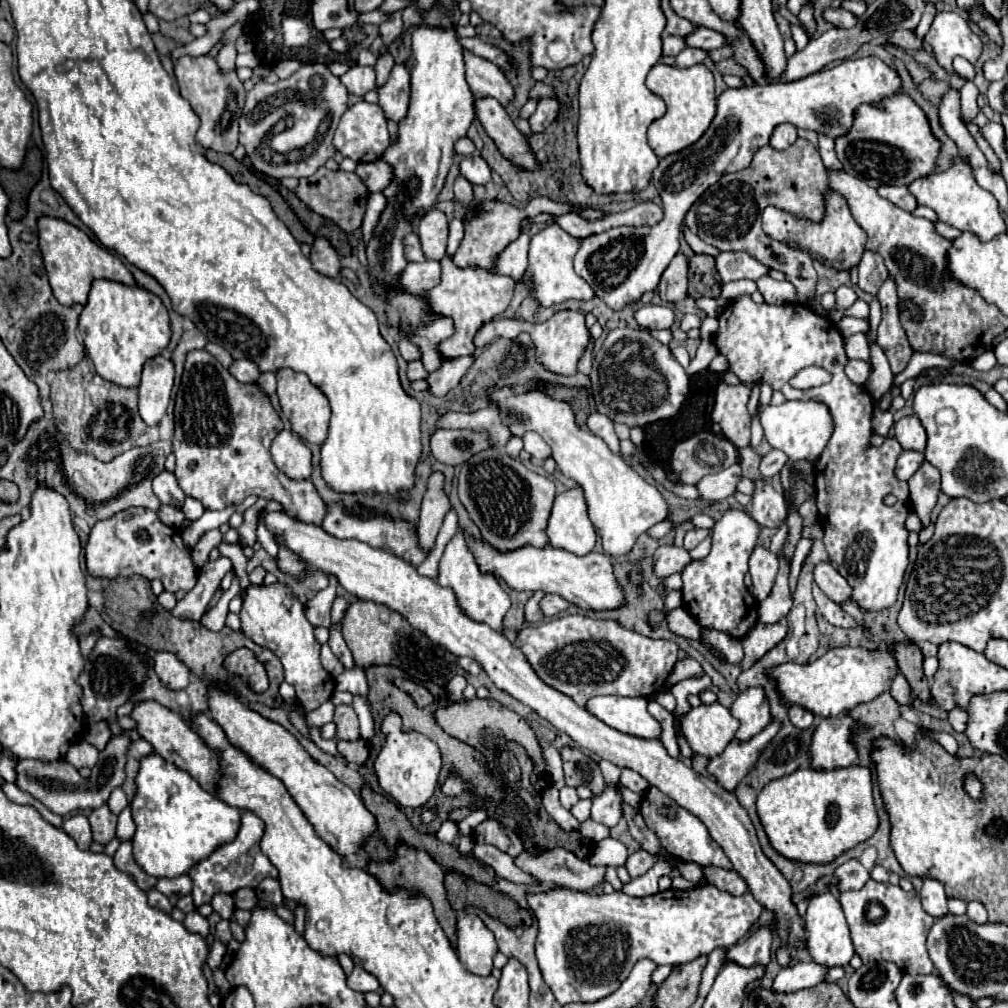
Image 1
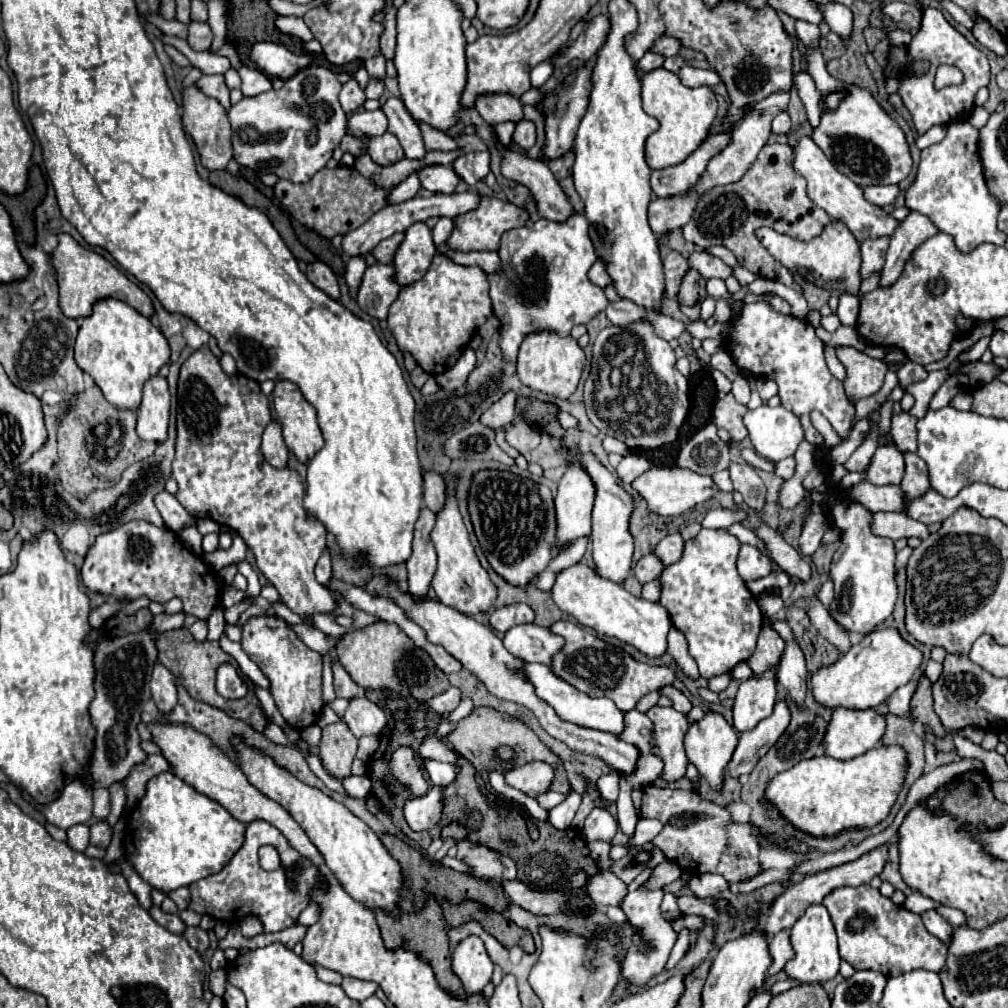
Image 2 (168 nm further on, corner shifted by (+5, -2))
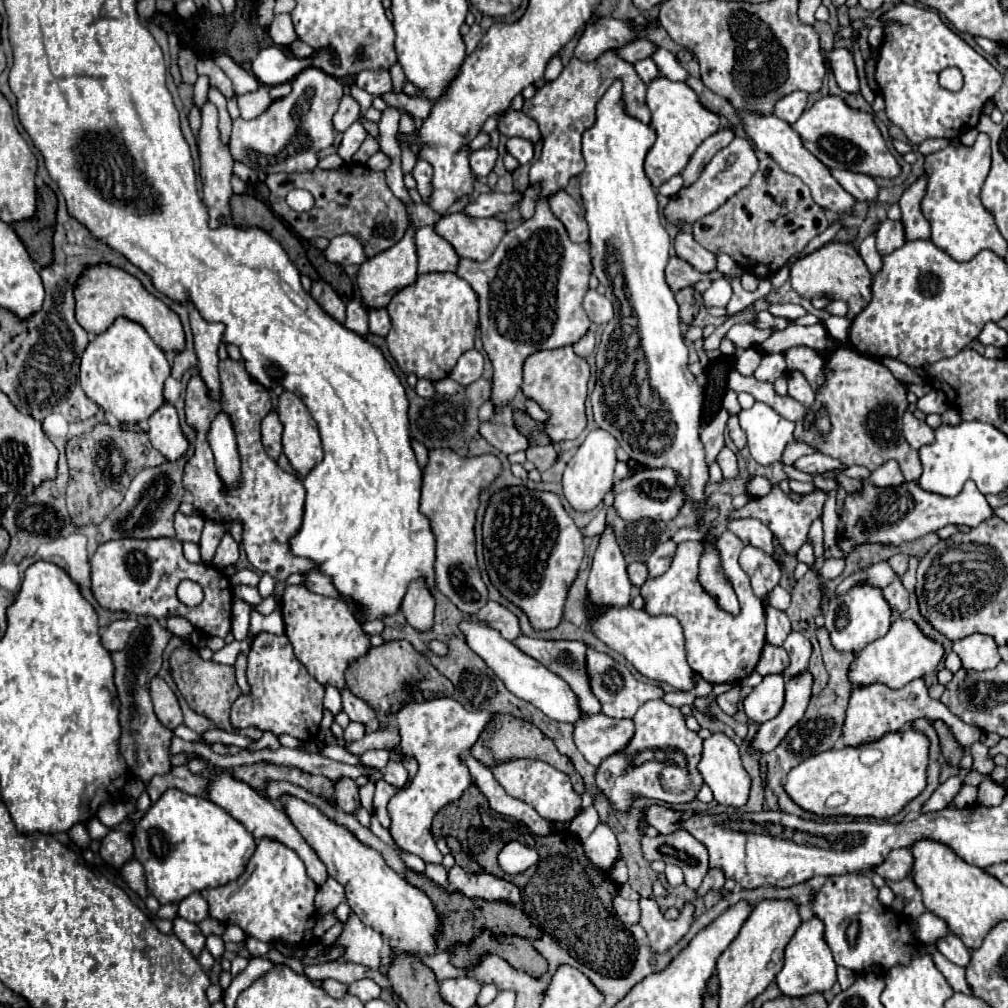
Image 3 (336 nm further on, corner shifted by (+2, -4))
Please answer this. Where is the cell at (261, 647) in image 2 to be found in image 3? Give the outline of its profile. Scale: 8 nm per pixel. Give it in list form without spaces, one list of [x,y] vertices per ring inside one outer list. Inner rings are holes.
[[[259,633],[253,639],[249,657],[247,657],[247,681],[249,681],[249,697],[239,697],[233,707],[231,707],[231,725],[235,729],[245,729],[245,727],[257,727],[259,731],[269,731],[273,735],[293,735],[301,741],[313,741],[319,735],[319,723],[323,717],[323,695],[325,687],[317,683],[309,671],[297,661],[293,655],[293,647],[285,635],[269,635],[269,633]]]

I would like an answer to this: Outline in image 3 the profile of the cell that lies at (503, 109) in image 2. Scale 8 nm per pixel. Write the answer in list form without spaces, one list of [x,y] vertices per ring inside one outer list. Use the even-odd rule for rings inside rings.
[[[513,109],[505,111],[505,115],[501,117],[499,131],[505,137],[523,137],[531,143],[537,143],[541,139],[537,123],[531,117],[527,117],[523,111],[513,111]]]

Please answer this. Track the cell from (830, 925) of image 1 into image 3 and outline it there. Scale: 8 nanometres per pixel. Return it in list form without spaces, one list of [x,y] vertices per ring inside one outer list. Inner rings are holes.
[[[811,917],[809,921],[801,923],[799,929],[795,931],[795,935],[791,937],[791,941],[785,947],[785,965],[777,975],[777,987],[783,995],[787,997],[805,997],[811,993],[825,993],[829,991],[835,981],[837,981],[837,965],[833,961],[831,949],[827,947],[825,939],[823,939],[823,923],[817,917]]]

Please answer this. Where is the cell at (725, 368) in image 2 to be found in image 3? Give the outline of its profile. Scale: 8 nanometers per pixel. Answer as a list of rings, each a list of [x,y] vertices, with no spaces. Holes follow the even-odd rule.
[[[839,347],[825,363],[825,381],[823,387],[815,393],[815,403],[811,405],[813,415],[819,415],[821,409],[827,411],[831,421],[829,433],[819,433],[815,421],[811,427],[805,427],[807,409],[799,401],[789,395],[777,395],[773,383],[757,381],[755,377],[743,377],[737,371],[729,375],[729,389],[741,393],[747,391],[755,397],[755,401],[763,401],[781,413],[785,419],[791,419],[795,427],[795,441],[803,441],[815,447],[819,453],[835,457],[849,465],[865,465],[867,469],[875,469],[877,465],[895,459],[907,481],[917,481],[921,475],[921,461],[917,451],[903,439],[903,413],[909,407],[907,389],[899,379],[891,375],[891,371],[874,357],[857,353],[855,349]]]

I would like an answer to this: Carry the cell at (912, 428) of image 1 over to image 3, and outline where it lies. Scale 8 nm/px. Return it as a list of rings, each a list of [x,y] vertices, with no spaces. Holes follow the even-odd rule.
[[[907,411],[903,417],[903,435],[913,449],[919,449],[919,447],[935,441],[933,429],[925,421],[919,421],[911,411]]]

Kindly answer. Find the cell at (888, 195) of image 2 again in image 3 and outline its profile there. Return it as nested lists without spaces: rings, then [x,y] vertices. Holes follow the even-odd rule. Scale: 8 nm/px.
[[[829,169],[831,175],[837,179],[837,183],[851,193],[857,201],[873,201],[877,199],[877,185],[869,175],[859,175],[853,171],[843,171],[843,169]]]

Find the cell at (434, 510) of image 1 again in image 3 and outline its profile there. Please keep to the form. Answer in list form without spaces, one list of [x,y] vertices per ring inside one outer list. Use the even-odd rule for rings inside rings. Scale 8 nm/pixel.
[[[417,579],[409,585],[407,595],[403,599],[403,613],[407,623],[417,631],[429,631],[433,627],[433,609],[435,599],[431,591],[425,587],[423,579]]]

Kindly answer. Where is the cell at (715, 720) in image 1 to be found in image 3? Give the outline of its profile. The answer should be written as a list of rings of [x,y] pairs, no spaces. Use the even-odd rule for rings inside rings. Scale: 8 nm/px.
[[[713,733],[709,739],[703,741],[703,757],[699,763],[699,771],[705,779],[705,783],[711,787],[715,801],[719,805],[727,807],[743,807],[749,799],[749,789],[751,789],[751,777],[743,769],[739,747],[723,733]]]

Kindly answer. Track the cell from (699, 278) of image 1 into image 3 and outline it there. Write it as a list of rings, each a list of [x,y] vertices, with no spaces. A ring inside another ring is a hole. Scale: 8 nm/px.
[[[687,287],[687,289],[681,289],[675,293],[675,299],[677,299],[677,305],[679,305],[679,313],[681,313],[681,321],[685,325],[691,325],[693,317],[699,313],[699,309],[703,307],[703,297],[693,289],[693,287]]]

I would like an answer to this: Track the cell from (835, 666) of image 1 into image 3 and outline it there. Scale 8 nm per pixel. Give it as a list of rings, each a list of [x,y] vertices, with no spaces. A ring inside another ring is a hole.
[[[899,617],[891,623],[891,629],[885,637],[869,643],[861,653],[855,655],[855,661],[849,671],[849,679],[855,687],[865,687],[871,683],[885,683],[891,689],[901,689],[909,681],[935,671],[943,655],[945,655],[945,649],[939,641],[929,639],[915,621]]]

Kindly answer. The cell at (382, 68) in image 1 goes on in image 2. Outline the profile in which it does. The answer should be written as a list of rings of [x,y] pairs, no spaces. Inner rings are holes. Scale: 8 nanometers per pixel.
[[[370,79],[366,85],[366,97],[368,99],[380,99],[384,91],[384,81],[382,79]]]

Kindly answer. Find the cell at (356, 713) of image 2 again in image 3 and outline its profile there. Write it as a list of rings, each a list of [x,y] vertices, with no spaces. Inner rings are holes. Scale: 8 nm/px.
[[[349,723],[349,727],[345,729],[345,743],[359,741],[363,735],[365,735],[365,727],[361,723]]]

